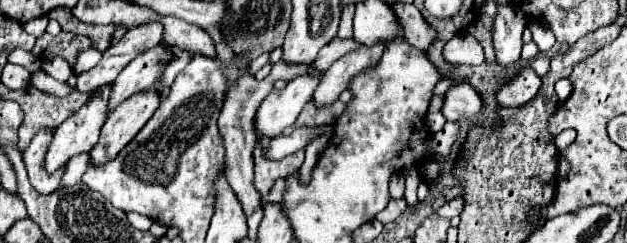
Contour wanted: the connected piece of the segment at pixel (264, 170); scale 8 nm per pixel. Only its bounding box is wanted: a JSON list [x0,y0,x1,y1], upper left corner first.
[254,136,304,196]

